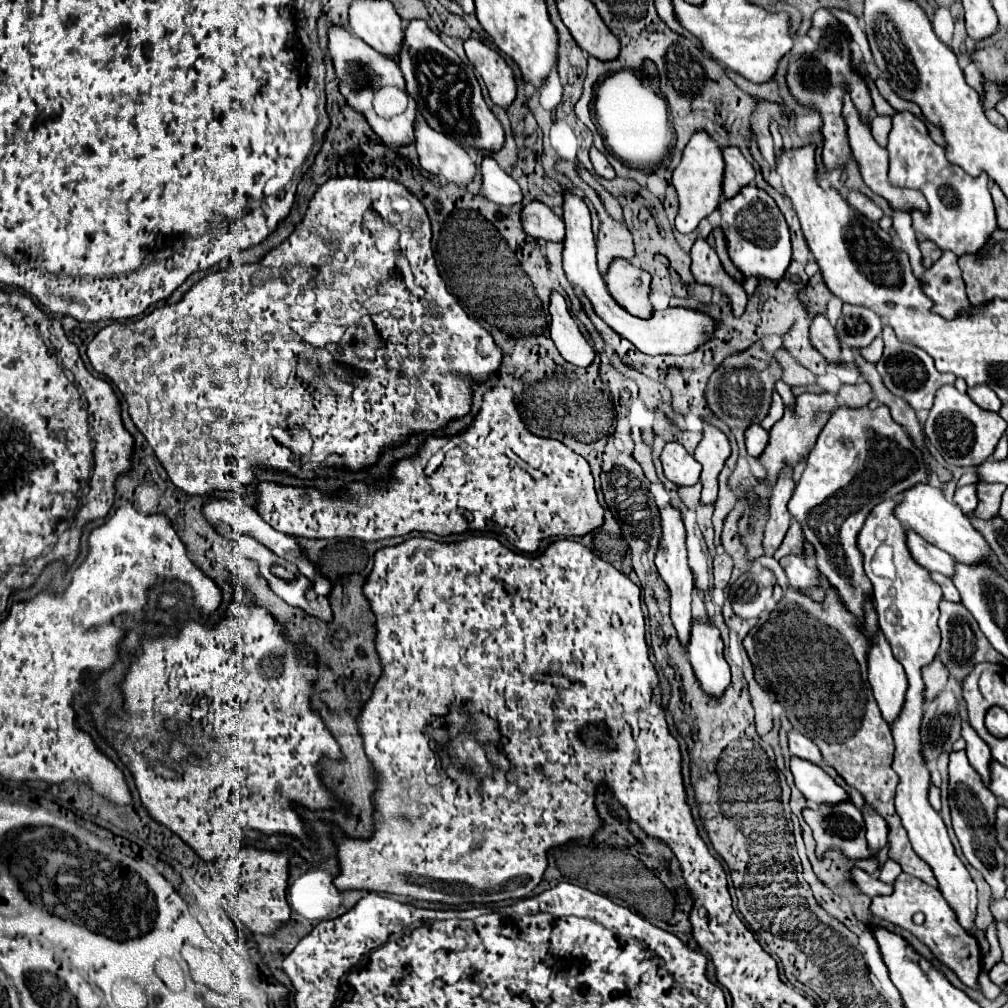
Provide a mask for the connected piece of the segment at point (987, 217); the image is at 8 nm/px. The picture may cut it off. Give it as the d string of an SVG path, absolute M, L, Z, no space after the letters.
M897 112L893 116L887 152L891 186L919 190L929 204L929 214L911 210L913 230L935 242L941 250L953 250L957 256L965 252L979 252L997 226L993 200L987 186L989 178L967 176L959 166L955 166L955 174L949 174L953 166L945 158L945 148L931 140L925 122L911 112Z

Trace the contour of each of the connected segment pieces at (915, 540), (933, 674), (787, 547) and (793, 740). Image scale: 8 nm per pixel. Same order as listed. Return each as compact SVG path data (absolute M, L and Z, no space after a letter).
M907 528L905 532L905 540L907 540L907 548L911 552L911 556L915 558L915 562L923 568L927 568L929 572L941 572L945 576L953 574L953 556L935 548L933 544L925 542L917 532L913 532L911 528Z
M939 658L935 660L935 664L923 666L923 682L925 682L925 690L923 690L923 698L925 702L935 700L935 696L939 696L939 692L943 692L943 688L947 686L947 668L939 662Z
M791 522L783 544L775 552L775 558L779 560L779 558L783 558L787 554L799 554L799 556L803 554L803 532L801 532L801 526L797 522Z
M789 730L787 732L787 740L789 740L789 750L791 750L793 756L799 756L799 758L809 760L813 764L821 764L823 762L819 748L809 738L799 734L797 730Z

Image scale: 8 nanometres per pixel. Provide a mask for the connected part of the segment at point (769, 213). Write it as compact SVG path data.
M749 184L747 188L743 188L743 192L739 192L739 196L723 200L719 204L719 212L729 258L735 268L741 270L745 276L781 280L791 264L791 240L787 222L775 200L765 190Z

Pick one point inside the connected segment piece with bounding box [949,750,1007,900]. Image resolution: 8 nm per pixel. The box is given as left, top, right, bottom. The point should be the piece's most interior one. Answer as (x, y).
(973, 807)

